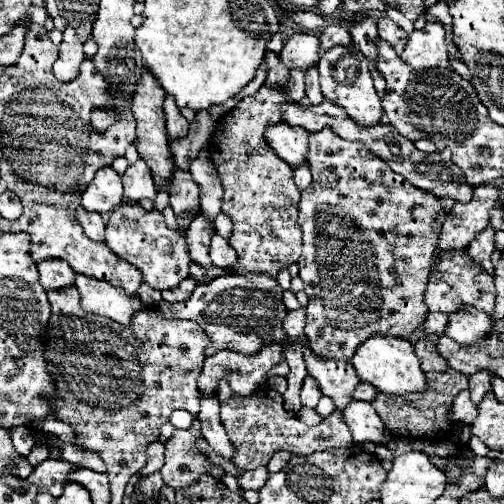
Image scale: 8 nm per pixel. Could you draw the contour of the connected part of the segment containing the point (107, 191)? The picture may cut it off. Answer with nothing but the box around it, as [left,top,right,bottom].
[82,167,124,213]

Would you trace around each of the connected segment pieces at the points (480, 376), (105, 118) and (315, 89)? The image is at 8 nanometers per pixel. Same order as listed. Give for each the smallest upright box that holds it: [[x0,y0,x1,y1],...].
[[470,371,492,403],[92,111,116,131],[306,67,324,105]]

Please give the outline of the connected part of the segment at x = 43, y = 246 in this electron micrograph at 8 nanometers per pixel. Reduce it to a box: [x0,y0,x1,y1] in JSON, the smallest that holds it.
[12,179,142,297]

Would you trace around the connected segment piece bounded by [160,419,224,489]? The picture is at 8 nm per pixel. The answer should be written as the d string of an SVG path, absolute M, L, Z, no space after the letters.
M194 419L190 429L176 429L174 437L166 443L166 463L160 469L166 485L184 489L196 483L200 475L212 475L216 479L222 477L224 471L196 451L198 439L202 439L200 423L198 419Z

